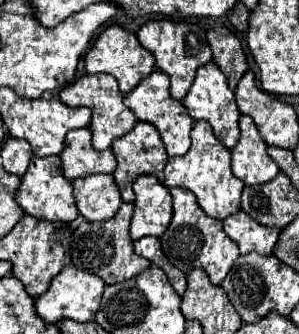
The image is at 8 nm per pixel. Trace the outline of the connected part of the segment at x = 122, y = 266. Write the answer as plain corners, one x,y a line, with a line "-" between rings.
121,204
117,214
111,220
105,222
81,222
75,232
75,252
71,252
71,262
75,268
83,272
91,272
99,276
105,284
117,284
125,282
137,274
141,274
145,268
149,268
147,260
135,256
133,252
133,240
129,236
129,222
133,216
133,204

